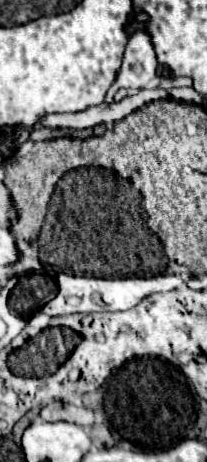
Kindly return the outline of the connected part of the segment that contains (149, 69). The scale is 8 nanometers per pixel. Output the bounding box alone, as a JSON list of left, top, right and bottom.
[110,29,158,95]

